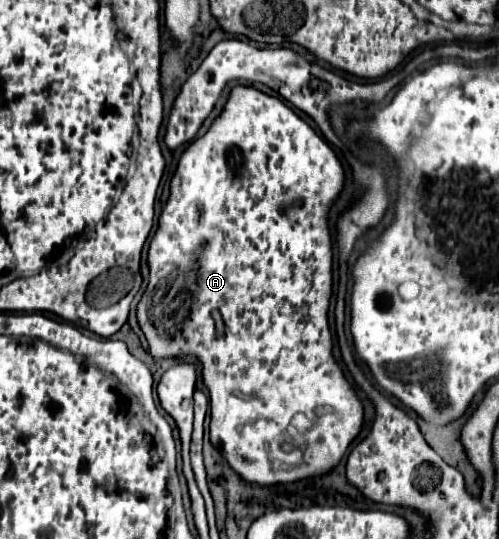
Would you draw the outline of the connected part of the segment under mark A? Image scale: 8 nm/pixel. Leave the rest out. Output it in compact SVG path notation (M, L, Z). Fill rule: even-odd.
M236 85L228 95L228 101L224 103L222 113L214 119L210 129L202 137L194 139L188 145L188 149L182 153L178 167L176 167L176 173L170 181L170 197L168 197L168 201L162 209L162 215L158 219L158 229L150 241L150 249L148 249L150 279L148 279L146 291L142 293L142 299L136 307L136 317L138 317L140 329L148 341L148 353L154 359L166 359L166 357L182 359L182 357L192 355L200 361L202 381L210 393L210 411L212 411L210 441L222 453L226 463L246 483L256 483L256 485L268 487L268 485L282 485L282 483L292 483L292 481L300 481L306 477L330 473L340 463L348 445L356 439L356 435L362 429L364 407L362 407L358 393L348 383L346 375L342 373L342 369L338 367L338 363L332 355L334 345L332 345L332 333L330 333L330 325L328 325L328 307L330 307L330 297L332 297L332 231L330 231L328 215L330 215L330 209L336 203L338 195L342 193L342 189L344 189L344 169L342 169L336 153L304 119L300 119L278 97L266 95L254 87ZM296 413L302 413L312 421L312 427L308 431L300 433L290 423L290 419ZM272 461L278 461L280 465L286 465L290 469L286 469L286 471L274 469Z

